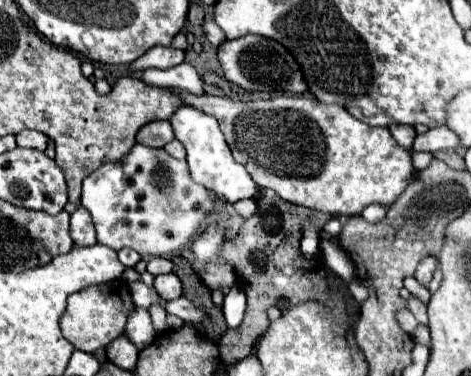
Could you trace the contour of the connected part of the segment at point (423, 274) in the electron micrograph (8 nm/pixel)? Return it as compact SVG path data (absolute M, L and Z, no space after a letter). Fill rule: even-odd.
M433 256L423 258L423 260L419 262L419 266L417 266L415 278L417 278L423 286L427 286L427 284L429 284L429 280L431 280L431 276L433 276L433 272L435 272L435 266L437 266L437 260L435 260Z

